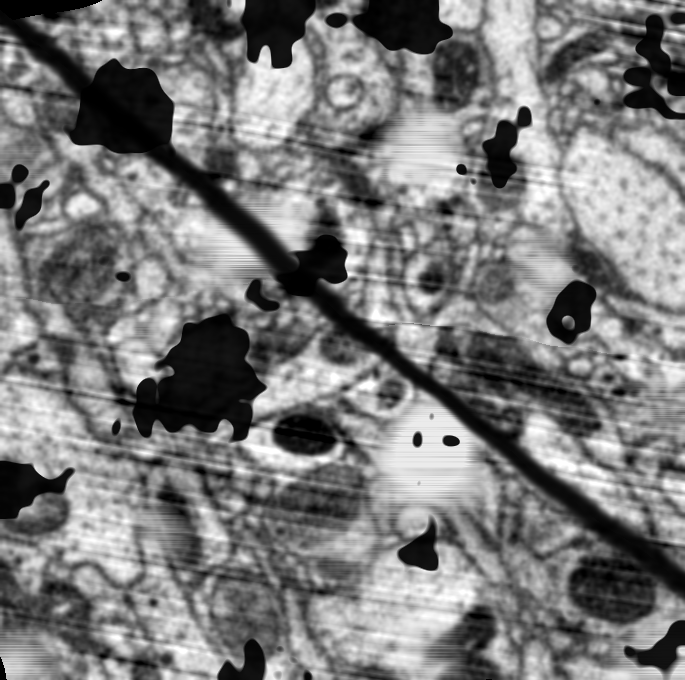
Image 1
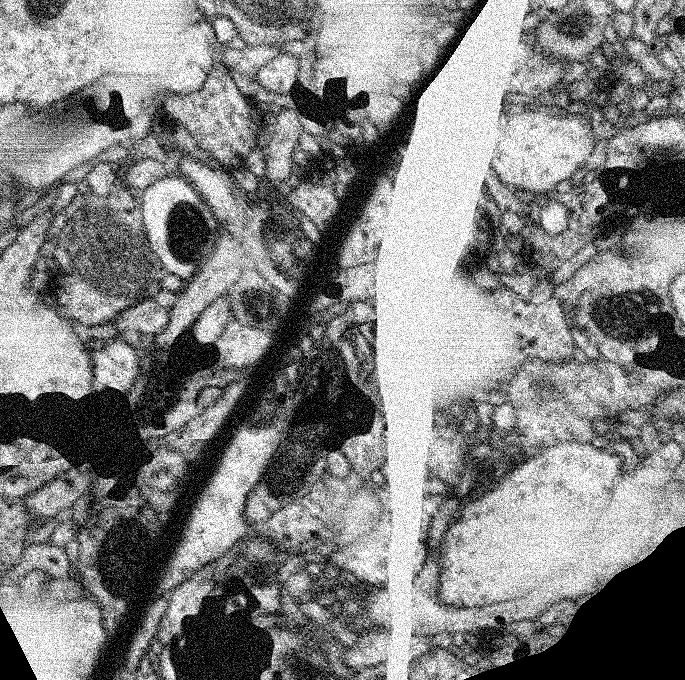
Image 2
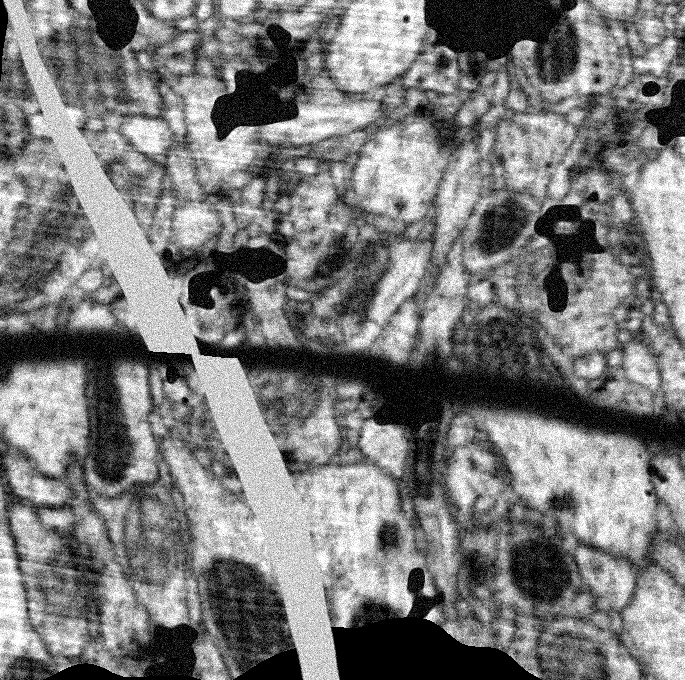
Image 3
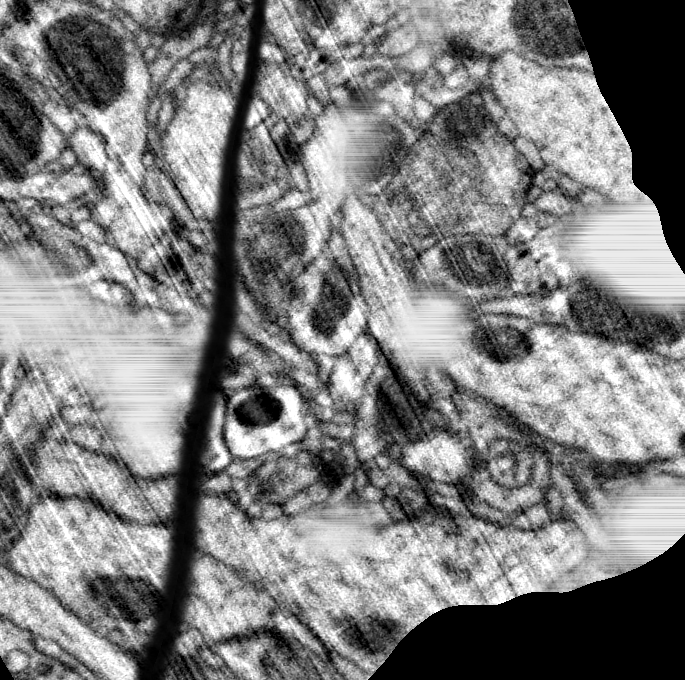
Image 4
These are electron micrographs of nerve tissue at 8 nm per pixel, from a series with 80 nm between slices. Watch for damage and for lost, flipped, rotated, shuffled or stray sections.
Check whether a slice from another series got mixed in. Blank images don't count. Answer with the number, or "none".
none

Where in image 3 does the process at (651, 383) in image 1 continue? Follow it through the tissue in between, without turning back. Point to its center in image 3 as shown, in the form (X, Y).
(639, 365)

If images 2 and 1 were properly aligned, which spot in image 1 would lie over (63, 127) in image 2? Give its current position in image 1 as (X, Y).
(181, 524)

